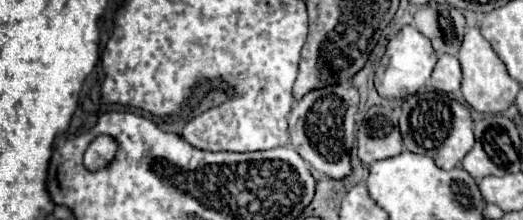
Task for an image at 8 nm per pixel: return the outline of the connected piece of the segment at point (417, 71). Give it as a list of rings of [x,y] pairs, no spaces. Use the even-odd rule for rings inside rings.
[[[407,25],[403,27],[389,43],[387,51],[379,63],[379,69],[375,71],[375,87],[377,93],[385,99],[403,99],[409,95],[415,95],[427,83],[437,63],[437,53],[431,47],[431,41],[421,35],[415,27]]]

